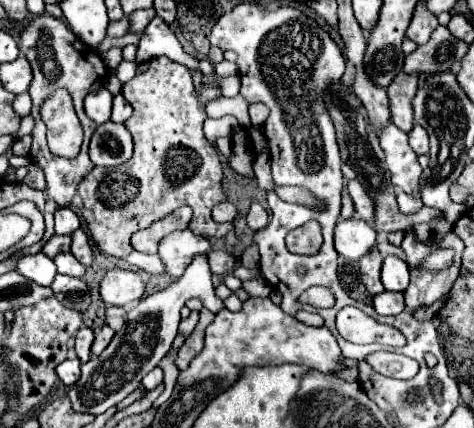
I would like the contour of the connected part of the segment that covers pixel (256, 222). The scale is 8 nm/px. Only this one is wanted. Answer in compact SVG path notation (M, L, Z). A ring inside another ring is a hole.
M252 203L246 221L248 221L248 227L250 227L252 231L260 231L260 229L264 229L266 223L268 223L268 213L266 213L266 209L264 209L260 203Z

